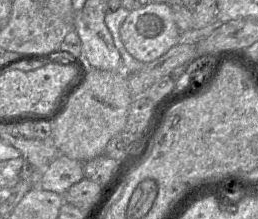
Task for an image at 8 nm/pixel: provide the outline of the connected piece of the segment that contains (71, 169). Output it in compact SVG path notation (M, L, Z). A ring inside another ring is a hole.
M58 155L43 173L39 187L63 195L83 178L85 177L82 162Z

